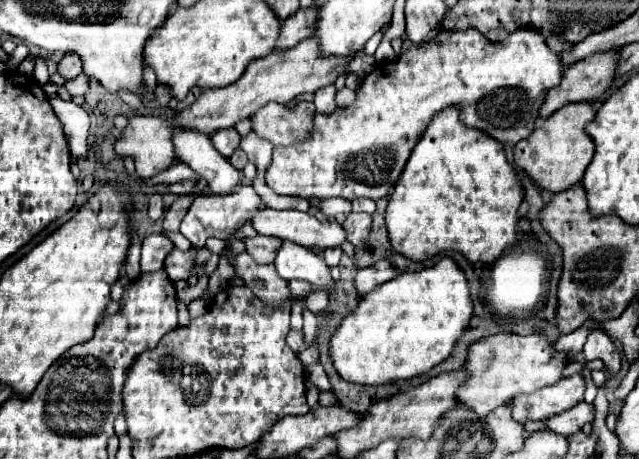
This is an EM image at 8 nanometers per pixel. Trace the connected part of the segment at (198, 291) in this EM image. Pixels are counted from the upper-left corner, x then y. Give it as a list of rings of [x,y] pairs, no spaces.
[[[200,277],[196,286],[193,286],[187,290],[177,290],[177,298],[189,304],[192,299],[202,296],[206,289],[206,279]]]

